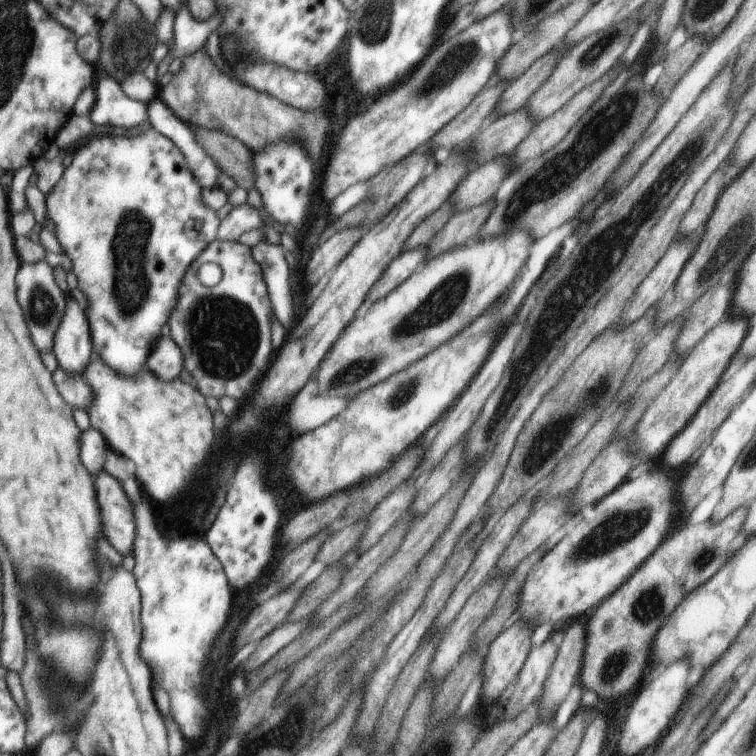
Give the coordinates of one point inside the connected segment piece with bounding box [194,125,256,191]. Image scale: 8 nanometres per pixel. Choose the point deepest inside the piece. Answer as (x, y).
(232, 154)

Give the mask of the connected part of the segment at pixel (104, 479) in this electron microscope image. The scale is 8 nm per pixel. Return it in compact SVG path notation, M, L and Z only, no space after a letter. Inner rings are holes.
M102 472L96 482L100 482L100 506L104 506L104 522L108 522L110 542L120 554L132 554L138 528L134 506L120 480L112 474Z

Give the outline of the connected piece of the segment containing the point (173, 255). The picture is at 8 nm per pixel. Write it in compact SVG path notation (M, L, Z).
M154 128L142 134L134 136L100 136L94 138L88 146L80 148L78 154L74 154L72 165L64 178L50 194L47 195L47 215L54 222L54 228L58 243L73 262L73 270L79 279L79 288L84 290L90 298L90 310L87 310L88 318L91 319L92 336L95 339L96 355L100 356L106 364L114 366L122 374L138 374L146 366L153 352L158 348L160 338L168 332L172 314L176 312L176 306L180 306L179 290L182 289L182 280L188 272L188 268L202 252L206 252L208 246L219 239L220 228L223 225L222 216L204 200L204 184L200 178L196 178L196 172L192 172L191 163L180 146Z

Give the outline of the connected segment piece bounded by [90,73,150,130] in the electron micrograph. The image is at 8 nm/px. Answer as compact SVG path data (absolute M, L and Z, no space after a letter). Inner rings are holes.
M99 73L100 100L93 108L90 119L98 126L112 124L120 128L136 128L149 120L148 104L136 102L126 94L123 84L108 74Z

